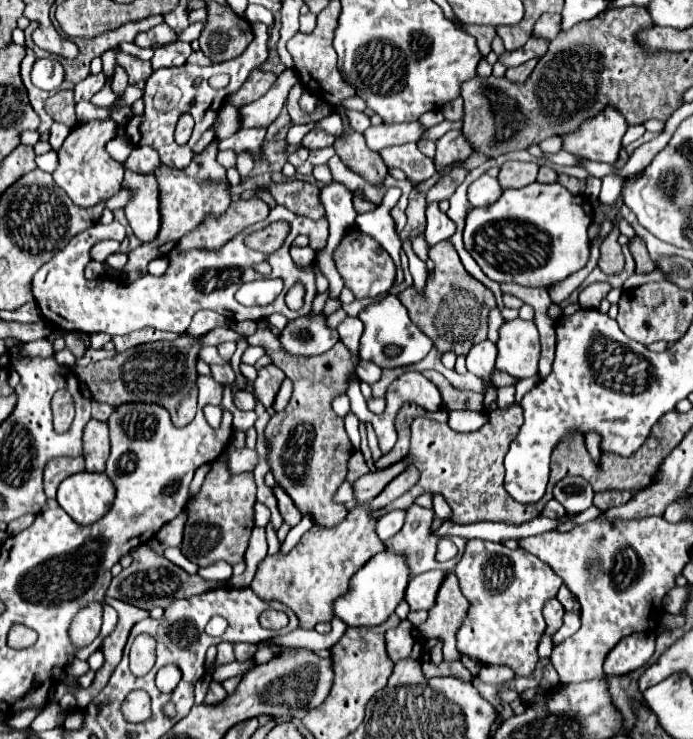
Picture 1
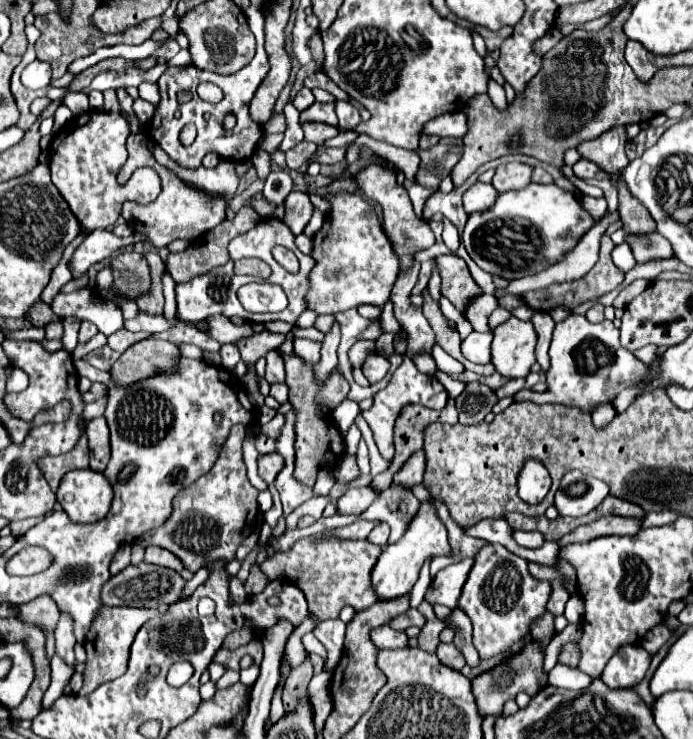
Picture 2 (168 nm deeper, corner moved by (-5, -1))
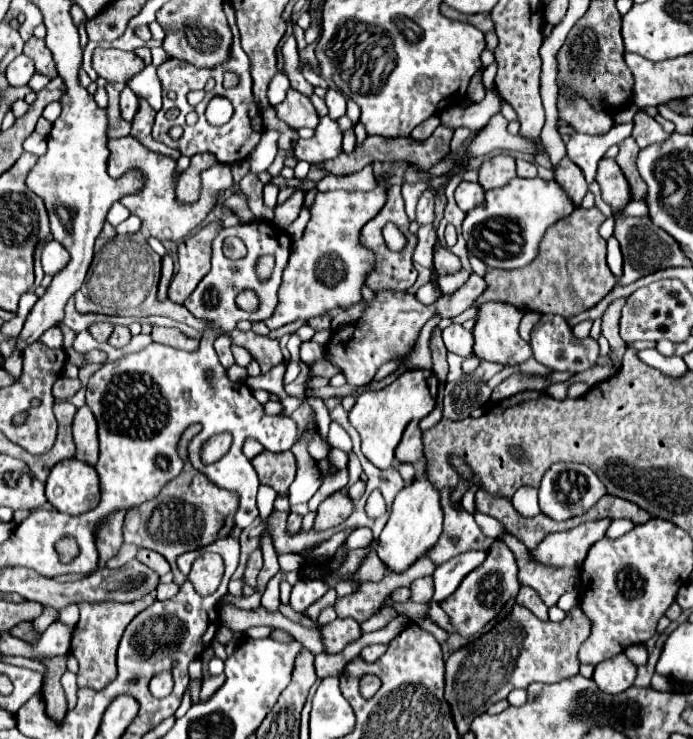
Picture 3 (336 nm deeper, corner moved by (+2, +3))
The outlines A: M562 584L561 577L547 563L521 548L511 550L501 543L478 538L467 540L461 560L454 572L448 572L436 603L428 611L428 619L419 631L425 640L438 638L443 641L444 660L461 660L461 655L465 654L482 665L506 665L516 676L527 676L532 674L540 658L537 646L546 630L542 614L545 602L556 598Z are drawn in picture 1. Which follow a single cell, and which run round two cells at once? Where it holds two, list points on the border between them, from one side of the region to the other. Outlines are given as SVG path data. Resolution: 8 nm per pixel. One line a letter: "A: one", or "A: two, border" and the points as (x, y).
A: two, border (454, 572), (460, 592), (469, 604), (455, 633), (455, 646), (461, 654)

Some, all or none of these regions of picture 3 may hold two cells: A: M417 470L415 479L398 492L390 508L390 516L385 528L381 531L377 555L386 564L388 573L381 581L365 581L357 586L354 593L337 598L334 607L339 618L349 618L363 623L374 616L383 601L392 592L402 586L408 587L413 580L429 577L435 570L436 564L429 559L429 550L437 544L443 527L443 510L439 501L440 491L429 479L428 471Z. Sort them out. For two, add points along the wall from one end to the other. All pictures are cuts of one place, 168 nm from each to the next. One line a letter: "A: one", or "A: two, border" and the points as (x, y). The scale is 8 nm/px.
A: two, border (428, 551), (422, 554), (406, 570), (389, 572)

